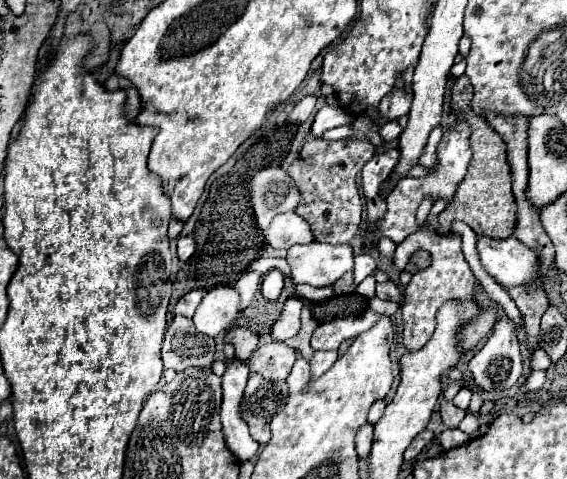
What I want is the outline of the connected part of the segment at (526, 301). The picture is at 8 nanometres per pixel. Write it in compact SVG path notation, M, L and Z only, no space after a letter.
M514 287L508 289L508 295L514 299L516 307L520 309L520 313L524 315L524 331L526 331L526 351L528 355L534 355L534 351L538 349L536 341L538 341L538 327L540 327L540 317L542 311L546 311L548 307L548 297L546 293L540 289L538 293L526 293L522 287Z

